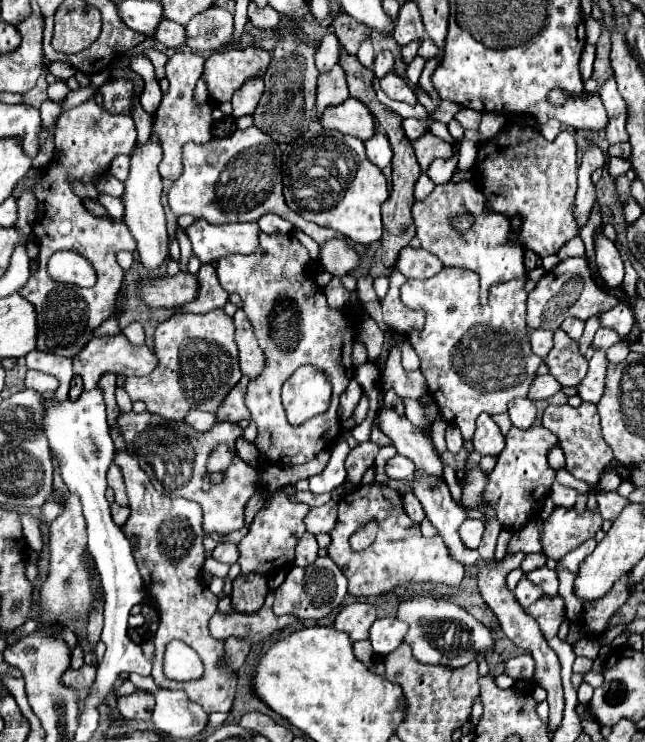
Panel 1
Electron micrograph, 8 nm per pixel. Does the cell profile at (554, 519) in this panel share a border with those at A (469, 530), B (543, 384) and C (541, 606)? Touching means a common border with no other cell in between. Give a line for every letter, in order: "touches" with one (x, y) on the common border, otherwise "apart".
A: apart
B: apart
C: apart

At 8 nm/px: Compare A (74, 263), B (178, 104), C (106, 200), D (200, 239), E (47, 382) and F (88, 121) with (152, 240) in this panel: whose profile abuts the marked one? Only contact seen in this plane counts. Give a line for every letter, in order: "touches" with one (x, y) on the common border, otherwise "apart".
A: apart
B: touches (162, 154)
C: touches (124, 209)
D: apart
E: apart
F: touches (131, 233)

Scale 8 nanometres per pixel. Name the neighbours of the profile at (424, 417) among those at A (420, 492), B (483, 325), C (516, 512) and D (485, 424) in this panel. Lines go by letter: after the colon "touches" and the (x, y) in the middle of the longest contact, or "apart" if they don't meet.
A: apart
B: touches (437, 406)
C: apart
D: apart

